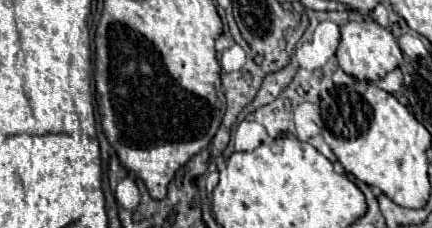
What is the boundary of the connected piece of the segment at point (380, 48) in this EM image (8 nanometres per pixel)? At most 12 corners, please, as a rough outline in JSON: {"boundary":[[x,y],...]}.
{"boundary":[[372,19],[340,31],[338,65],[378,81],[402,63],[388,29]]}

